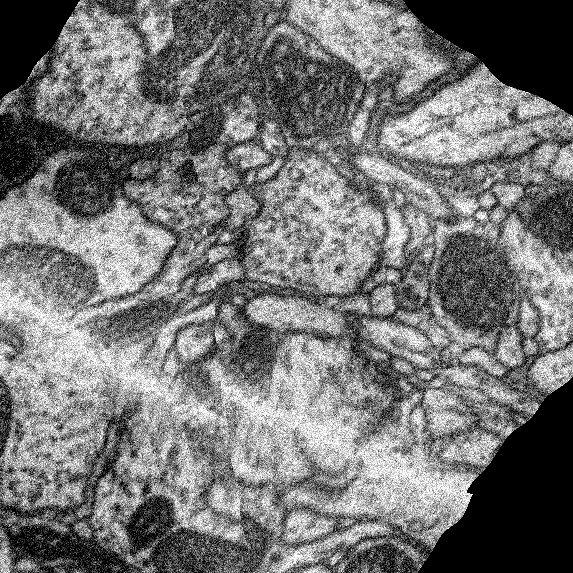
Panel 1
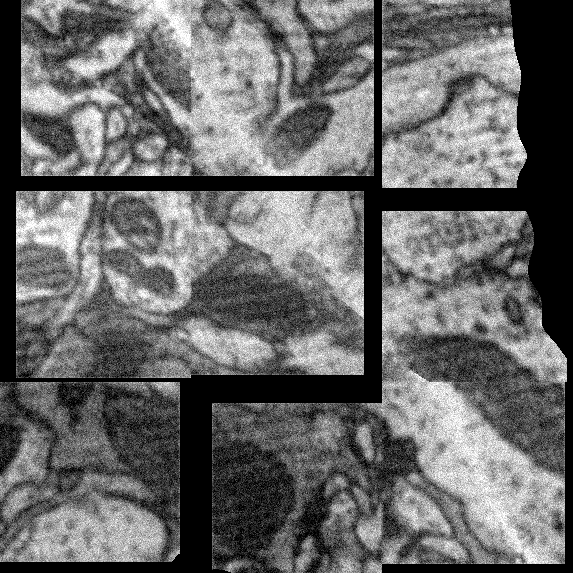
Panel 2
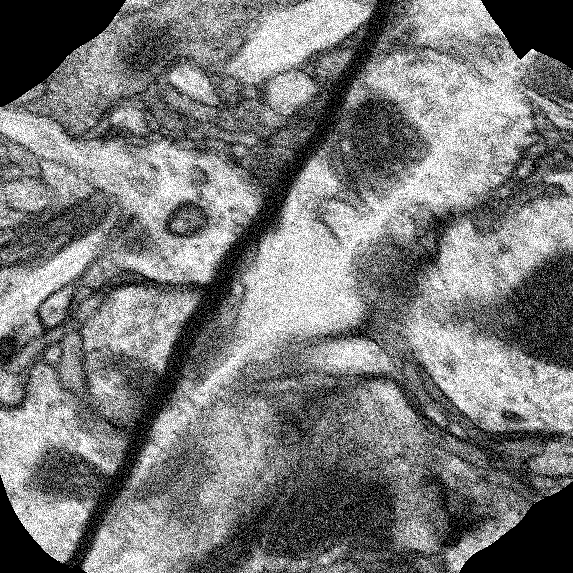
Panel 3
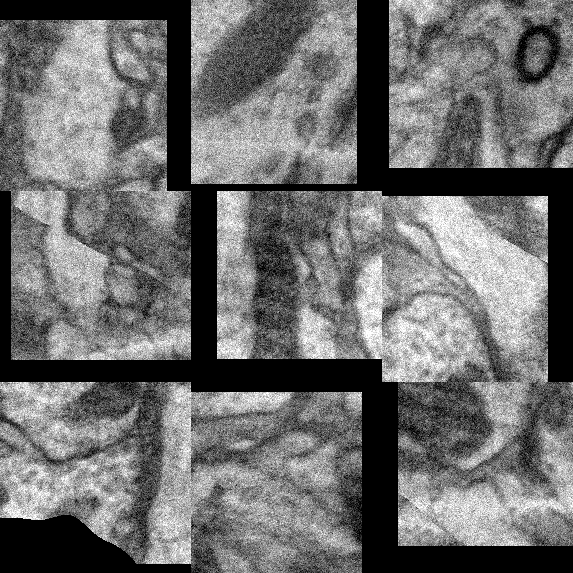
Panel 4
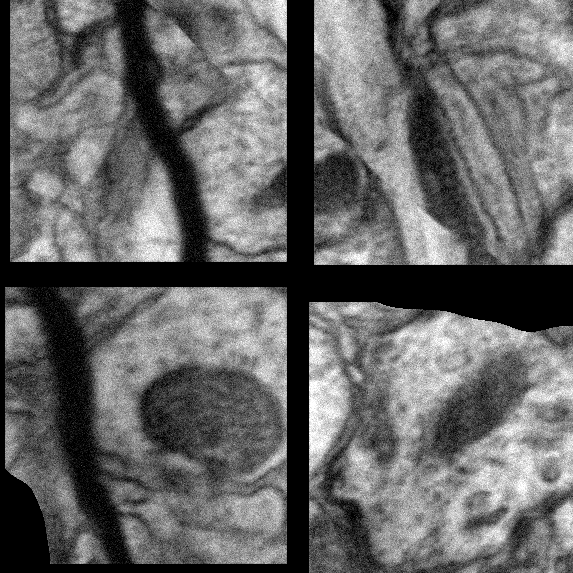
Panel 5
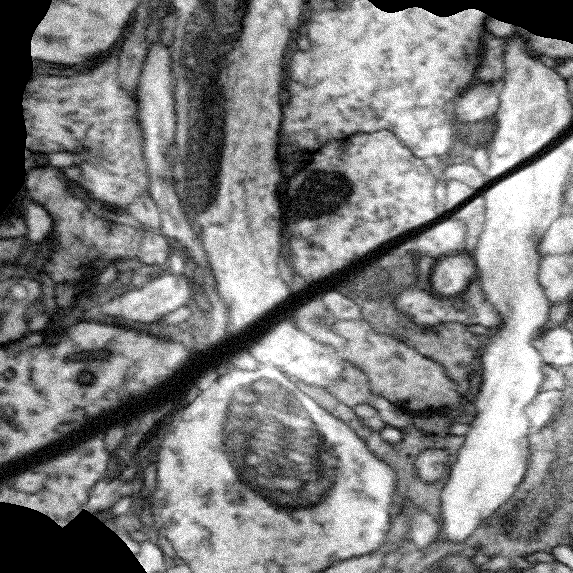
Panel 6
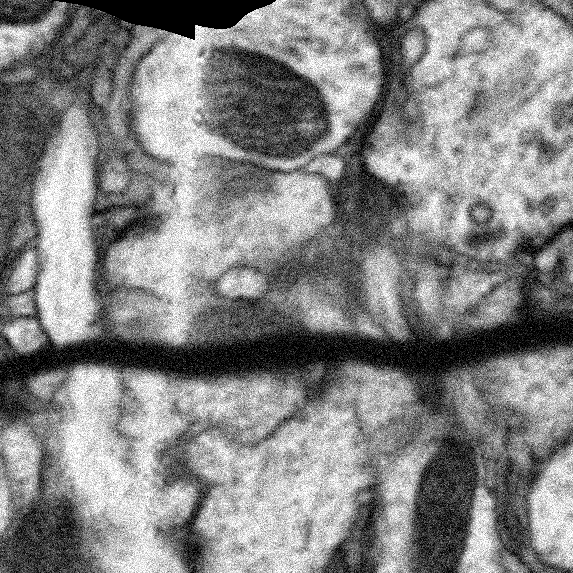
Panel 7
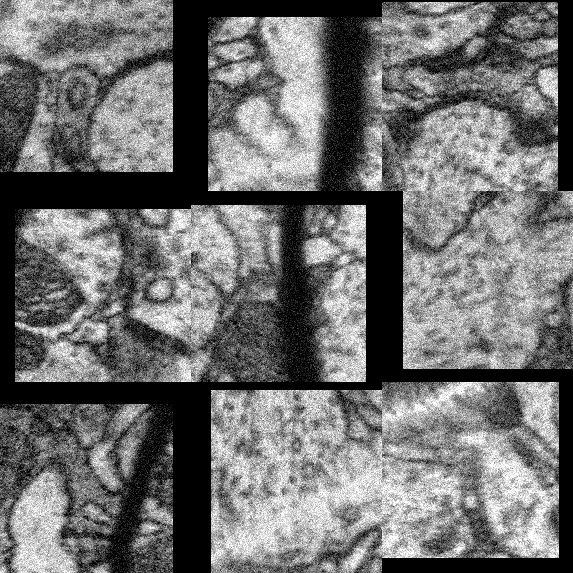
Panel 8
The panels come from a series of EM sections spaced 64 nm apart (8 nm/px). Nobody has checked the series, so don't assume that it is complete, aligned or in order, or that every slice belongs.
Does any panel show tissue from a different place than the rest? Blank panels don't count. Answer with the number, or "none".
1

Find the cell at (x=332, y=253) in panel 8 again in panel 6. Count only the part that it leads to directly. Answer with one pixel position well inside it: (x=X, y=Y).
(x=471, y=177)

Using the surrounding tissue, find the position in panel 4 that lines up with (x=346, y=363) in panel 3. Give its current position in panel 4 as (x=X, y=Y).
(x=194, y=506)

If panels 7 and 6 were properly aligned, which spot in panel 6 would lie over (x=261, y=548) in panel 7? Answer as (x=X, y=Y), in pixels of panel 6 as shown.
(x=414, y=36)

